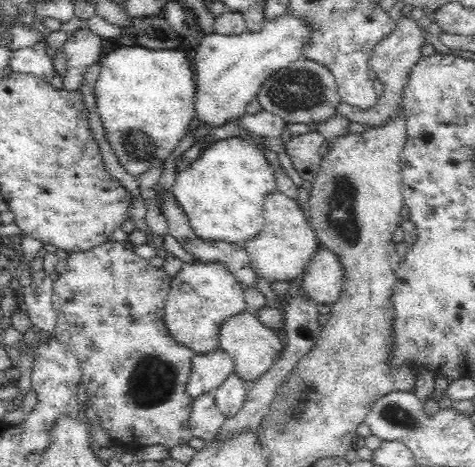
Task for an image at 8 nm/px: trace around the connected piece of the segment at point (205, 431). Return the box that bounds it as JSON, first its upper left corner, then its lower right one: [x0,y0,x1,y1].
[189,393,226,445]

